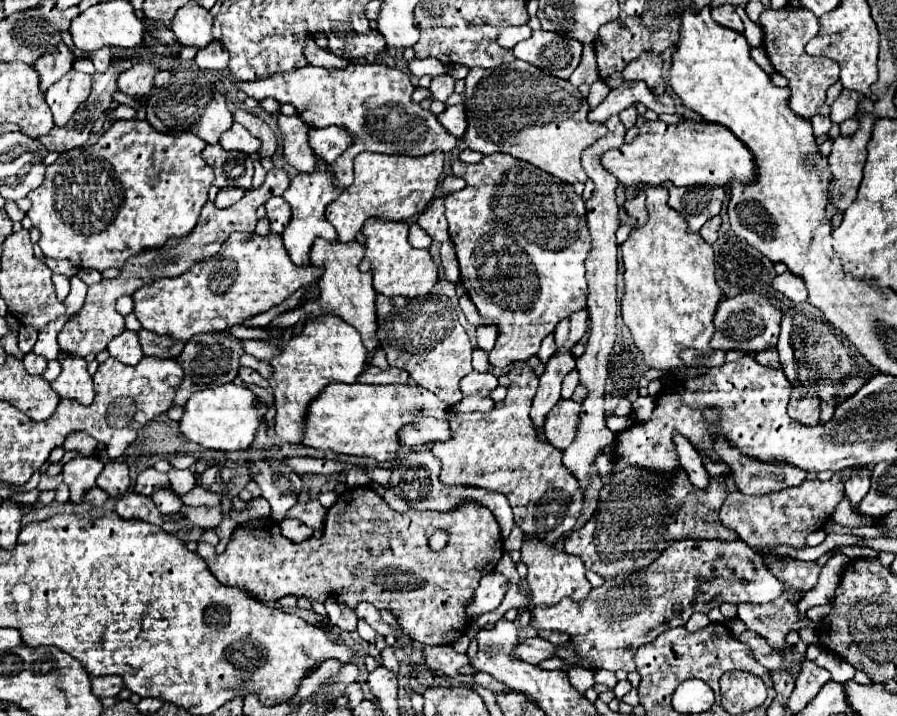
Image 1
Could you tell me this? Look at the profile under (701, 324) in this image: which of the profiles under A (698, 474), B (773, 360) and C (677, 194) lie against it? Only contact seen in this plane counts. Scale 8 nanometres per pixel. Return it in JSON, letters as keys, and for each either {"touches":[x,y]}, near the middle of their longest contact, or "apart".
{"A":"apart","B":"apart","C":{"touches":[677,211]}}

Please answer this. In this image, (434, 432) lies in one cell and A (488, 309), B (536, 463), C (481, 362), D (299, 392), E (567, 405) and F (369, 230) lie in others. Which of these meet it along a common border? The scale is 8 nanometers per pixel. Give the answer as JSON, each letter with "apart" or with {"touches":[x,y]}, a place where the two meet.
{"A":"apart","B":{"touches":[451,435]},"C":"apart","D":"apart","E":"apart","F":"apart"}

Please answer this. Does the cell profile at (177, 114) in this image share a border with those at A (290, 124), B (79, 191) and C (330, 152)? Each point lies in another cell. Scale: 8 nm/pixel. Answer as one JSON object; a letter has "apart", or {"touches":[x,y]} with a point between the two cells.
{"A":"apart","B":{"touches":[175,134]},"C":"apart"}

